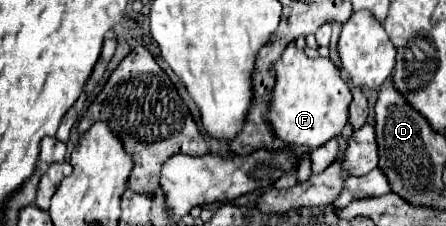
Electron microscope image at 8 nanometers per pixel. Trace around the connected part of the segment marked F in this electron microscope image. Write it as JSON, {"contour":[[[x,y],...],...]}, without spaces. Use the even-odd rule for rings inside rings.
{"contour":[[[291,42],[273,68],[277,74],[277,84],[271,108],[267,112],[267,120],[275,136],[281,138],[285,144],[309,150],[319,148],[327,140],[339,136],[349,120],[347,108],[351,104],[351,90],[349,84],[341,78],[341,70],[333,64],[333,60],[311,60]]]}

